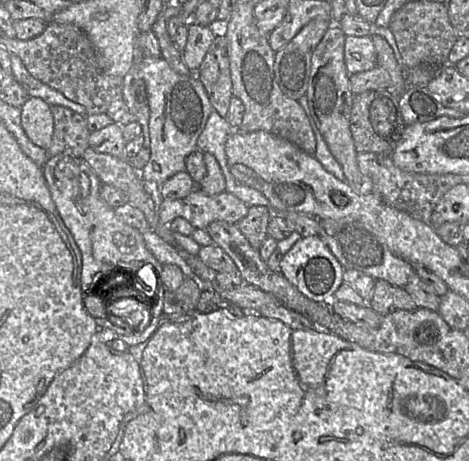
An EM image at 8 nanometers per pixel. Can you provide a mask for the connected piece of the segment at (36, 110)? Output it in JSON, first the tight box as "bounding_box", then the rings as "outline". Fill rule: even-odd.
{"bounding_box":[21,97,54,150],"outline":[[[29,97],[21,107],[21,124],[28,138],[47,150],[54,132],[53,113],[49,104],[40,97]]]}

